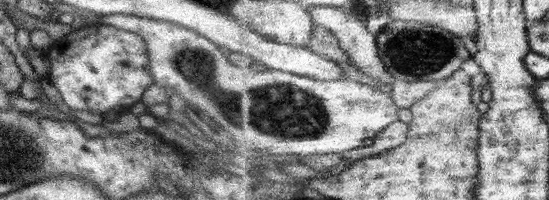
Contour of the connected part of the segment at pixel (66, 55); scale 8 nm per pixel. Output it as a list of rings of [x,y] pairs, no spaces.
[[[100,22],[78,27],[58,40],[52,40],[51,45],[44,51],[44,56],[49,62],[49,81],[60,93],[64,104],[71,112],[87,111],[104,117],[127,113],[131,109],[130,106],[140,102],[144,89],[153,83],[143,38],[139,34]]]

